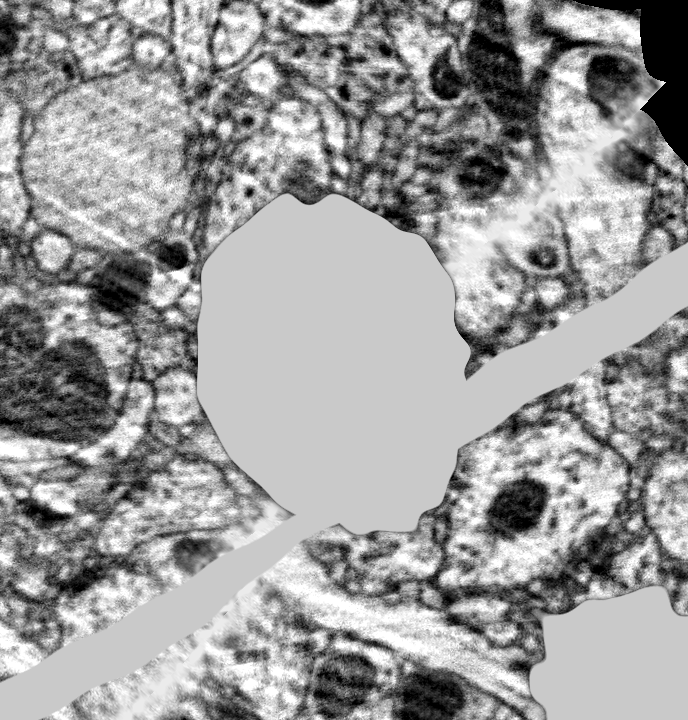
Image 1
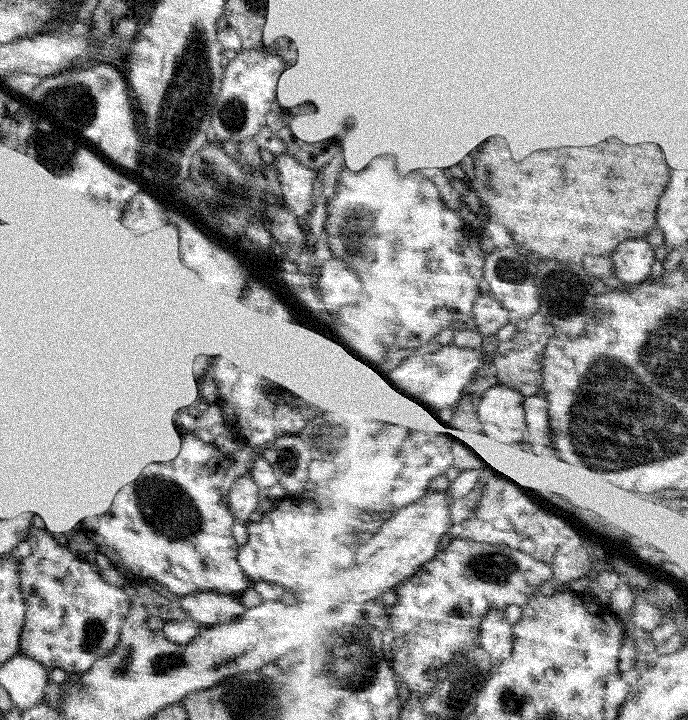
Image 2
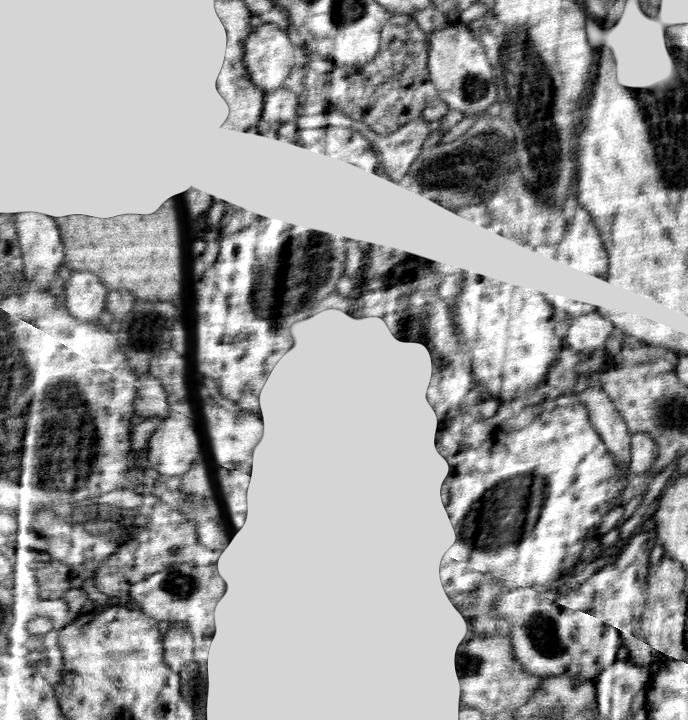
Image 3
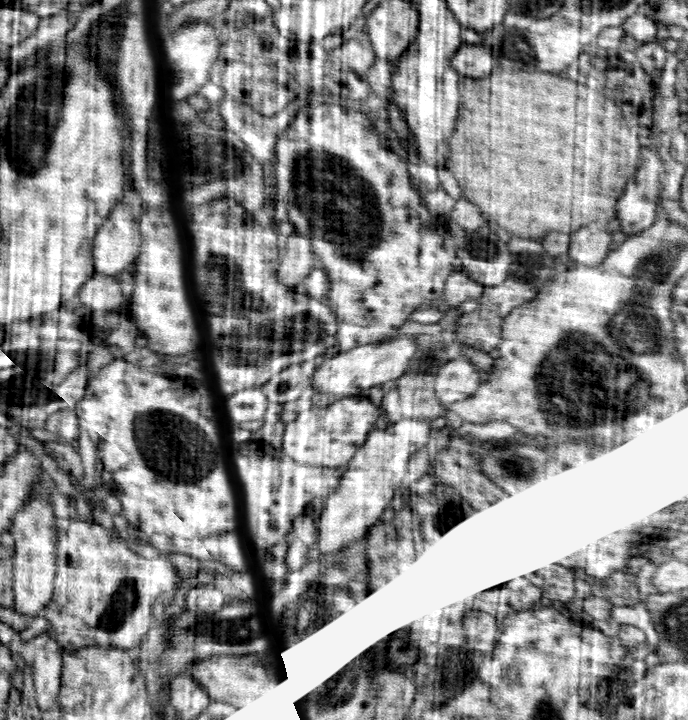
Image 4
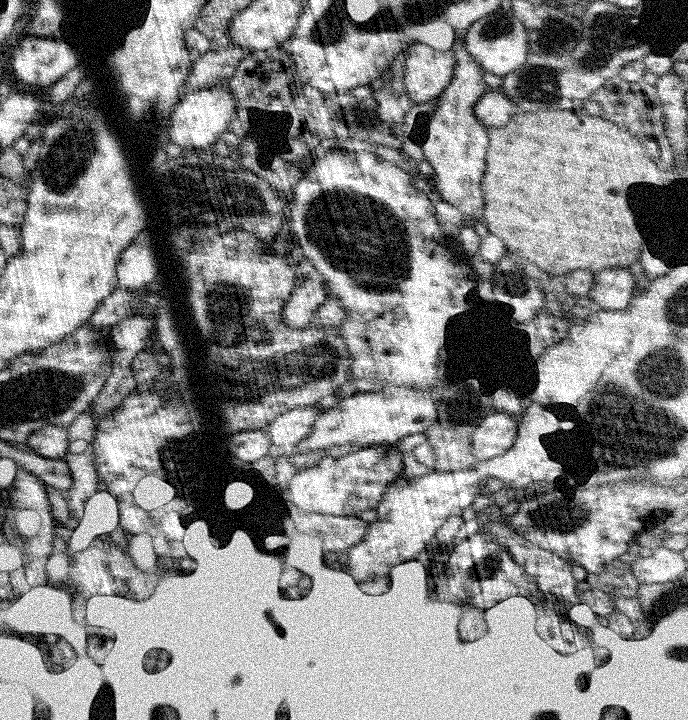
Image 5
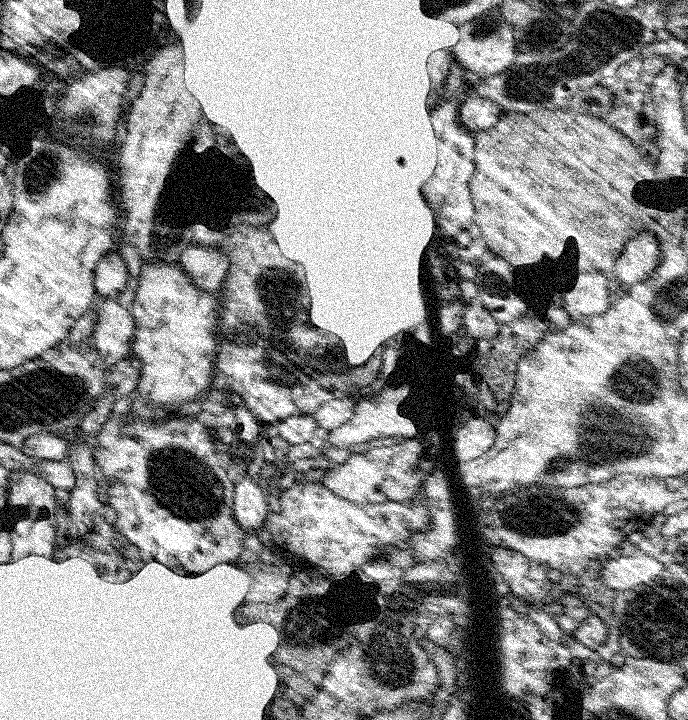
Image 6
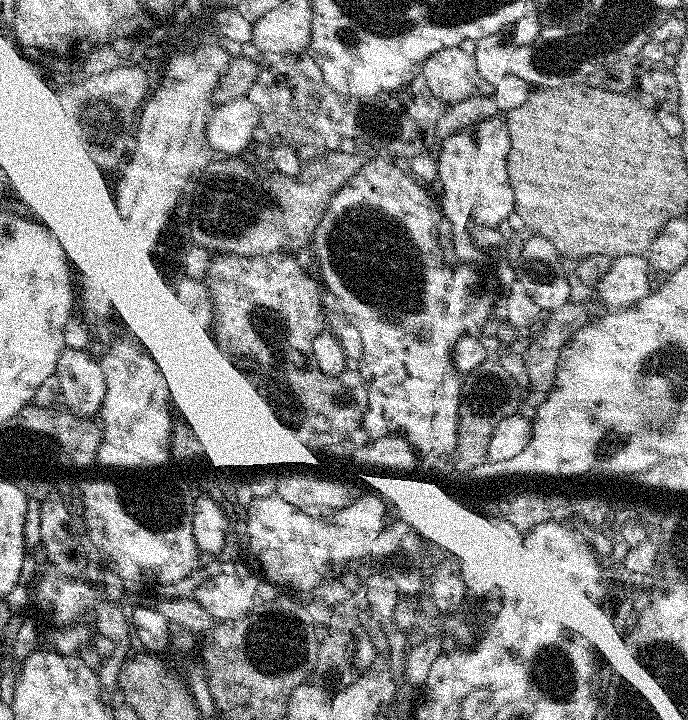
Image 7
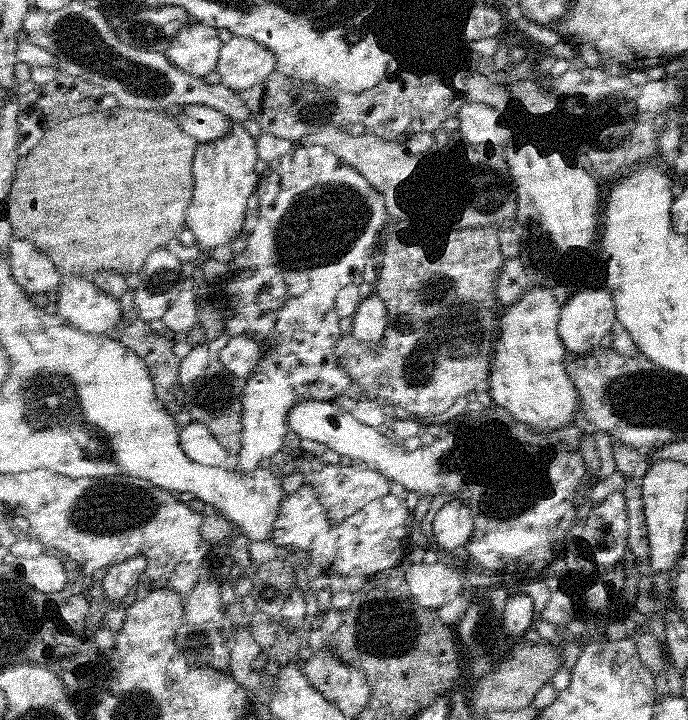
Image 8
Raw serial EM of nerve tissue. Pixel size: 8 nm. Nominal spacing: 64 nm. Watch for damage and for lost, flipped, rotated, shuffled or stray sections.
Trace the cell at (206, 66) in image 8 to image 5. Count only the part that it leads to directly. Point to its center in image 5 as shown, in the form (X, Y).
(500, 42)

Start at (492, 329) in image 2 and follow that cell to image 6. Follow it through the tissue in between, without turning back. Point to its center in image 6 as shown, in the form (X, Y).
(477, 320)

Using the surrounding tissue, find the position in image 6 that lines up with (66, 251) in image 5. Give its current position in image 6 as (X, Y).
(47, 258)

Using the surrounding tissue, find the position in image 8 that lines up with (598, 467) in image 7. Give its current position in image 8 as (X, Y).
(113, 474)

